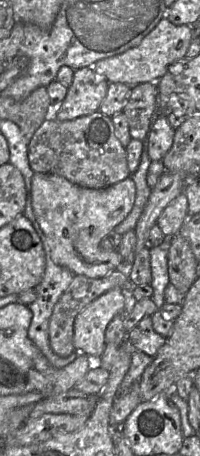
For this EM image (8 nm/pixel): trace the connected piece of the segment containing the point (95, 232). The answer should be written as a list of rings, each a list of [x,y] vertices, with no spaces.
[[[34,172],[31,180],[34,216],[48,239],[55,264],[74,275],[90,278],[104,277],[121,268],[119,252],[102,250],[101,240],[110,234],[131,212],[136,198],[136,185],[128,177],[104,189],[84,188],[53,174]]]

